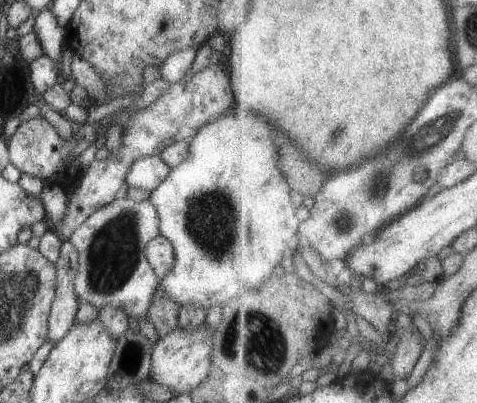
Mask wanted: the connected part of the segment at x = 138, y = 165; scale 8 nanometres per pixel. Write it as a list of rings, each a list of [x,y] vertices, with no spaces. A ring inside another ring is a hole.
[[[150,155],[139,158],[131,164],[126,174],[126,184],[136,188],[153,191],[167,179],[172,170],[160,155]]]

